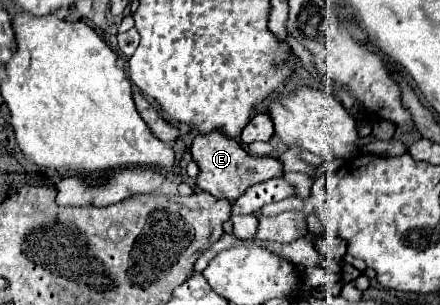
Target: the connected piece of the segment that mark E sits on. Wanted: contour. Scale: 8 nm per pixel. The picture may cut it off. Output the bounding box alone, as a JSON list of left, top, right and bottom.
[191,133,283,201]

